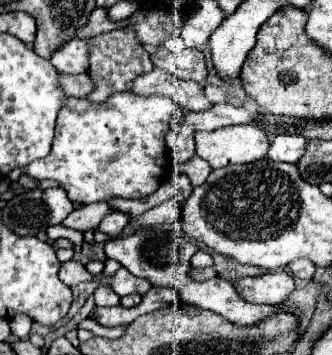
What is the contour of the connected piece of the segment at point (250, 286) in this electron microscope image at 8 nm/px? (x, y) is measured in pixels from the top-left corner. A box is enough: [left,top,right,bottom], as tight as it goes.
[234,271,294,305]

